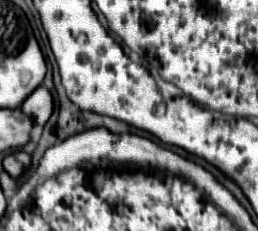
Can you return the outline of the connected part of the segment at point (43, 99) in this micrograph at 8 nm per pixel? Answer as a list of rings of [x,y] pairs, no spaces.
[[[40,85],[40,87],[22,103],[20,109],[22,109],[28,117],[32,117],[36,125],[44,125],[44,123],[50,119],[52,111],[54,111],[54,101],[52,101],[50,91],[48,91],[44,85]]]

